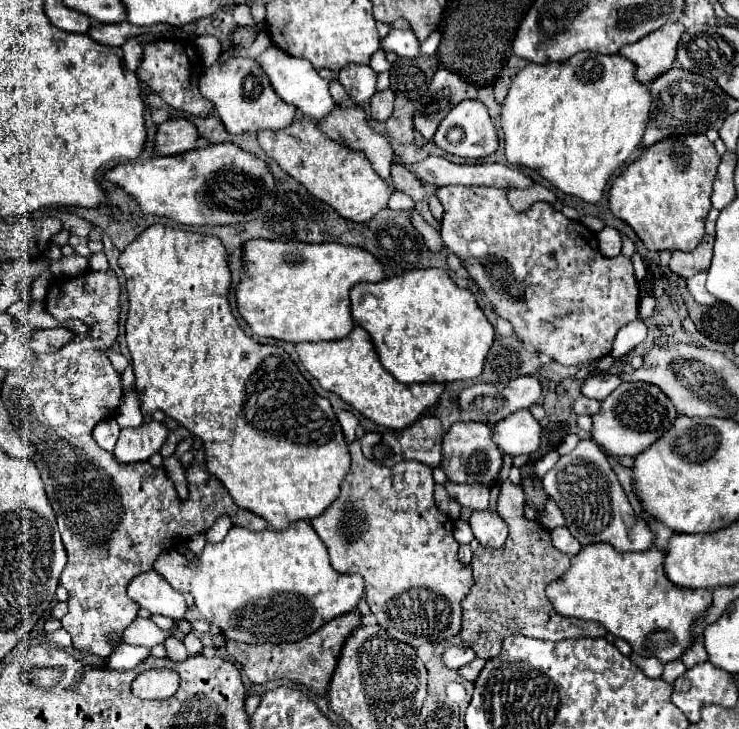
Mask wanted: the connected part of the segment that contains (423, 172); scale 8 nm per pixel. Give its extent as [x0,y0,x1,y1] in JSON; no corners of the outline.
[415,157,533,189]

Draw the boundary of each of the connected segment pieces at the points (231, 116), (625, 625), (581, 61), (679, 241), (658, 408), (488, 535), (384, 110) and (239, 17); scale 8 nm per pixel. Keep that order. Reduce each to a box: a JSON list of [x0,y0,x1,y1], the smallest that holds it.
[[199,61,297,135],[547,543,711,663],[501,51,651,203],[609,135,721,251],[593,381,679,457],[469,511,507,547],[371,89,395,121],[233,5,263,29]]

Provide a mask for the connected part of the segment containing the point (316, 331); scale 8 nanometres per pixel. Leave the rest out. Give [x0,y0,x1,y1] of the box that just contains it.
[237,239,387,343]

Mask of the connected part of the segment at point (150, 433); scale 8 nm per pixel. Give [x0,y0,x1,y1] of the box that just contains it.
[113,421,169,463]

